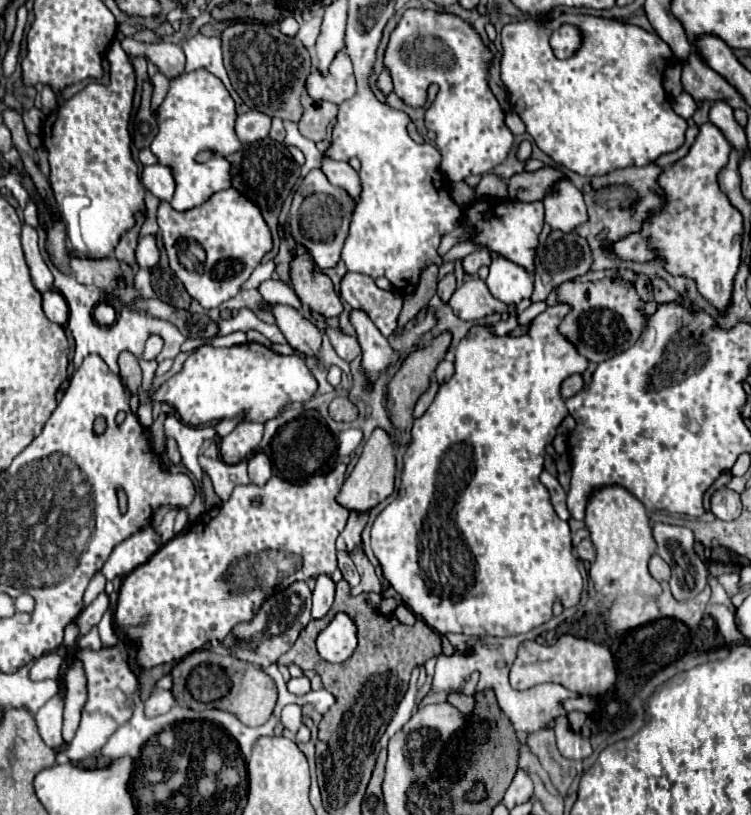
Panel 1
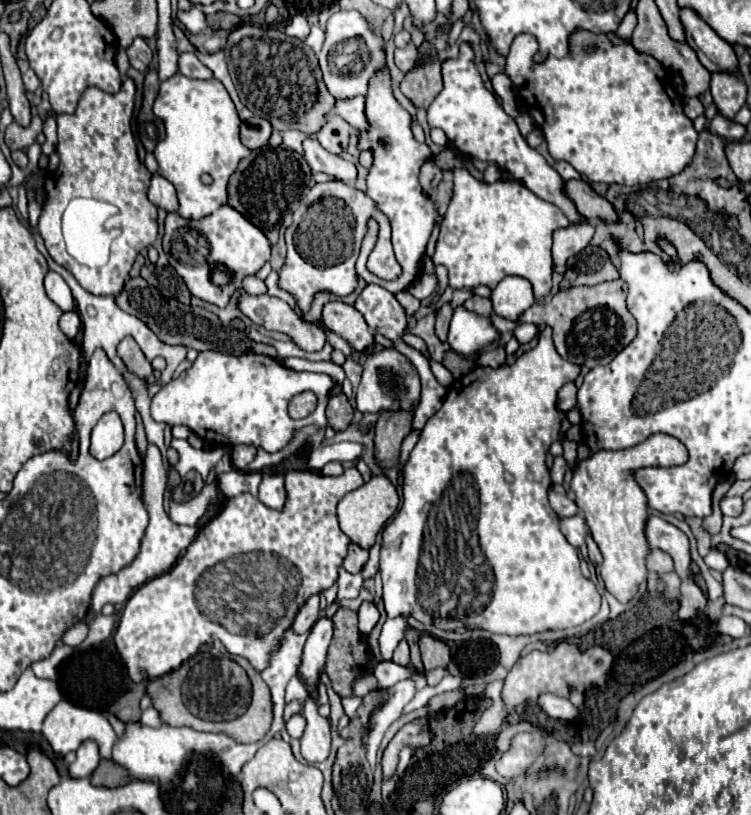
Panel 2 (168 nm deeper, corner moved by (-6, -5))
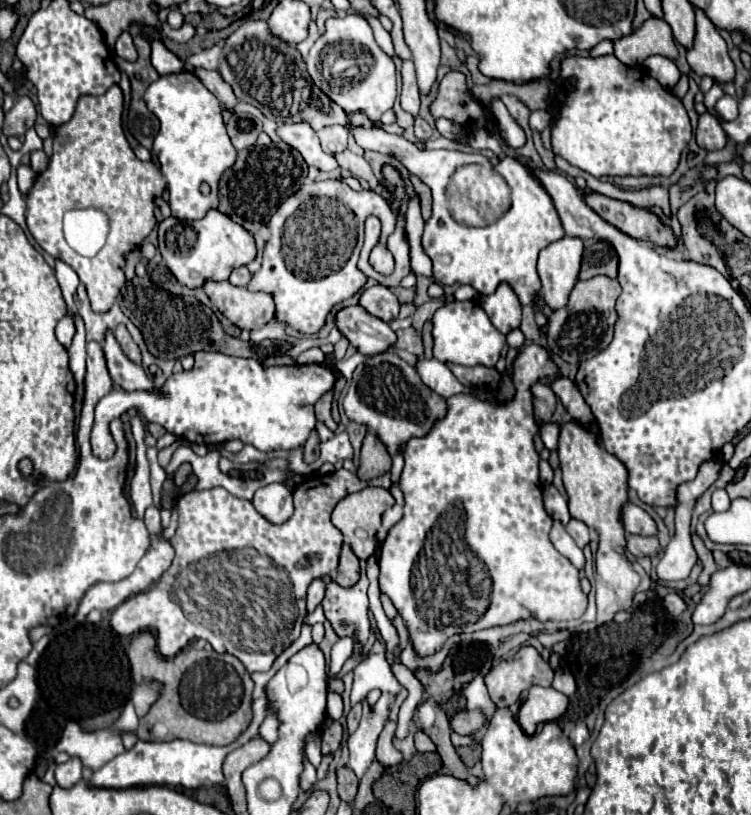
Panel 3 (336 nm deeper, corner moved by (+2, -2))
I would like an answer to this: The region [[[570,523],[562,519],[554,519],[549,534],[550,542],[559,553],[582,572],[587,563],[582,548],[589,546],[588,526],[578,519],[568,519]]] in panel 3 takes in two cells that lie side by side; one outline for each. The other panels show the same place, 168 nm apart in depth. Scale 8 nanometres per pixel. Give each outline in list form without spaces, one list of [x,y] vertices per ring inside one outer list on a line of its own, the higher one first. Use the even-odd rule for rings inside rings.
[[[568,519],[570,523],[566,521],[566,532],[574,538],[578,547],[584,548],[589,546],[588,543],[588,526],[578,519]]]
[[[554,519],[549,534],[550,542],[559,553],[568,558],[568,560],[582,572],[584,564],[587,563],[581,547],[578,547],[574,538],[566,532],[565,523],[562,519]]]

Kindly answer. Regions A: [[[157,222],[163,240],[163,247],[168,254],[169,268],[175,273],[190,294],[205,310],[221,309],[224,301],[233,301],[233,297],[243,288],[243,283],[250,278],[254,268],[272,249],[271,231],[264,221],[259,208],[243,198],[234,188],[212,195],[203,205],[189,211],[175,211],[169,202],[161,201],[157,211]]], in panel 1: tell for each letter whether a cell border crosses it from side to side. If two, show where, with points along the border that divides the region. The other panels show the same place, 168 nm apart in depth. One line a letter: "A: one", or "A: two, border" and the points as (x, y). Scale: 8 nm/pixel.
A: one

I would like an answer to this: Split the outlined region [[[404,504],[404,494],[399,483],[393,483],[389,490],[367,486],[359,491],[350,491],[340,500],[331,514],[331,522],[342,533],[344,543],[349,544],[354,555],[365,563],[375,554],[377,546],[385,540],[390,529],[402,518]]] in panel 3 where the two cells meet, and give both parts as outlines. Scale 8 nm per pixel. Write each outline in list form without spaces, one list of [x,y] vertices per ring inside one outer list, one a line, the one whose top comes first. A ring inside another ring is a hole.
[[[393,483],[389,490],[395,499],[395,504],[384,512],[382,525],[379,527],[377,532],[378,545],[385,540],[387,533],[390,532],[390,529],[392,529],[398,521],[400,521],[403,515],[405,502],[404,494],[399,488],[399,483]]]
[[[367,486],[359,491],[350,491],[350,493],[338,502],[334,512],[331,514],[331,522],[342,533],[344,543],[350,545],[352,552],[358,559],[365,563],[377,549],[377,532],[382,525],[384,512],[395,504],[395,499],[390,493],[380,487]]]

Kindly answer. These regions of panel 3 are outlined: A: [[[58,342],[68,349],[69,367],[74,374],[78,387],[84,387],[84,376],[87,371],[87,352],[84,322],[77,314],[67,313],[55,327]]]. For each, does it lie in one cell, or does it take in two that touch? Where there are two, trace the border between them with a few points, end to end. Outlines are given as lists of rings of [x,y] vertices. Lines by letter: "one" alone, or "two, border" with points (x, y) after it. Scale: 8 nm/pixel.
A: two, border (71, 314), (70, 316), (75, 324), (75, 332), (69, 348)

